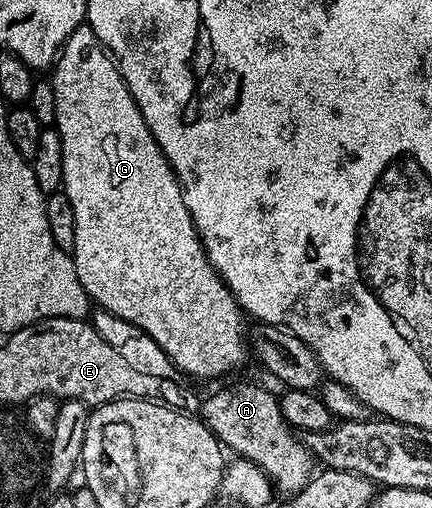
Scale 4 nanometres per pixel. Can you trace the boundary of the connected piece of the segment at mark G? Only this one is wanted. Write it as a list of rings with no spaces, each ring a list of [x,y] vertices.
[[[82,26],[67,38],[67,42],[61,47],[57,59],[52,65],[51,83],[55,96],[55,127],[61,145],[63,146],[63,191],[65,197],[71,202],[71,210],[75,210],[75,246],[72,250],[73,265],[79,274],[79,282],[83,282],[83,290],[89,295],[90,301],[97,308],[106,308],[111,314],[139,326],[167,355],[173,359],[173,364],[182,373],[189,376],[198,376],[201,380],[209,380],[212,376],[225,376],[232,368],[237,368],[247,356],[247,327],[245,328],[246,313],[242,312],[237,304],[237,299],[231,294],[231,290],[221,281],[221,276],[211,266],[211,262],[205,253],[205,247],[201,245],[201,239],[197,233],[195,222],[187,210],[187,202],[181,193],[181,183],[173,173],[173,167],[167,162],[161,147],[155,142],[147,122],[143,122],[143,114],[131,98],[131,90],[127,90],[125,80],[121,77],[120,70],[112,56],[105,50],[101,39],[93,33],[92,28]]]

